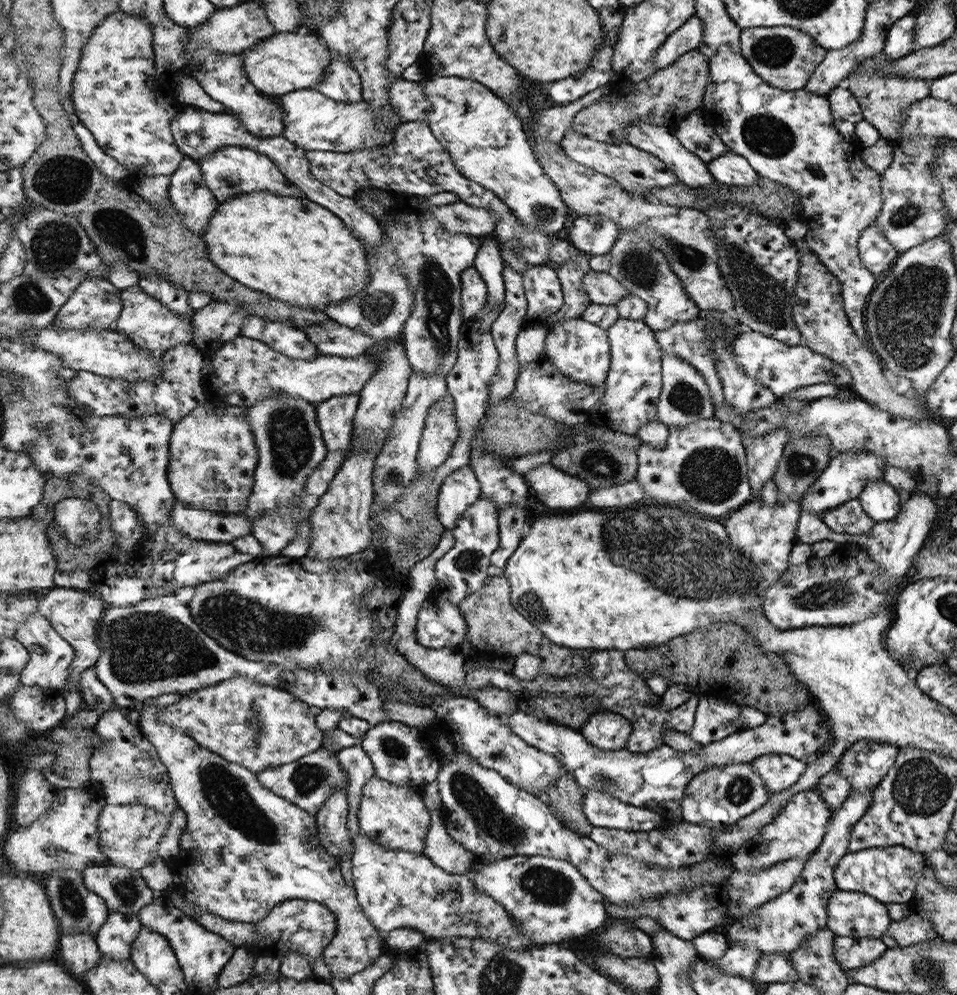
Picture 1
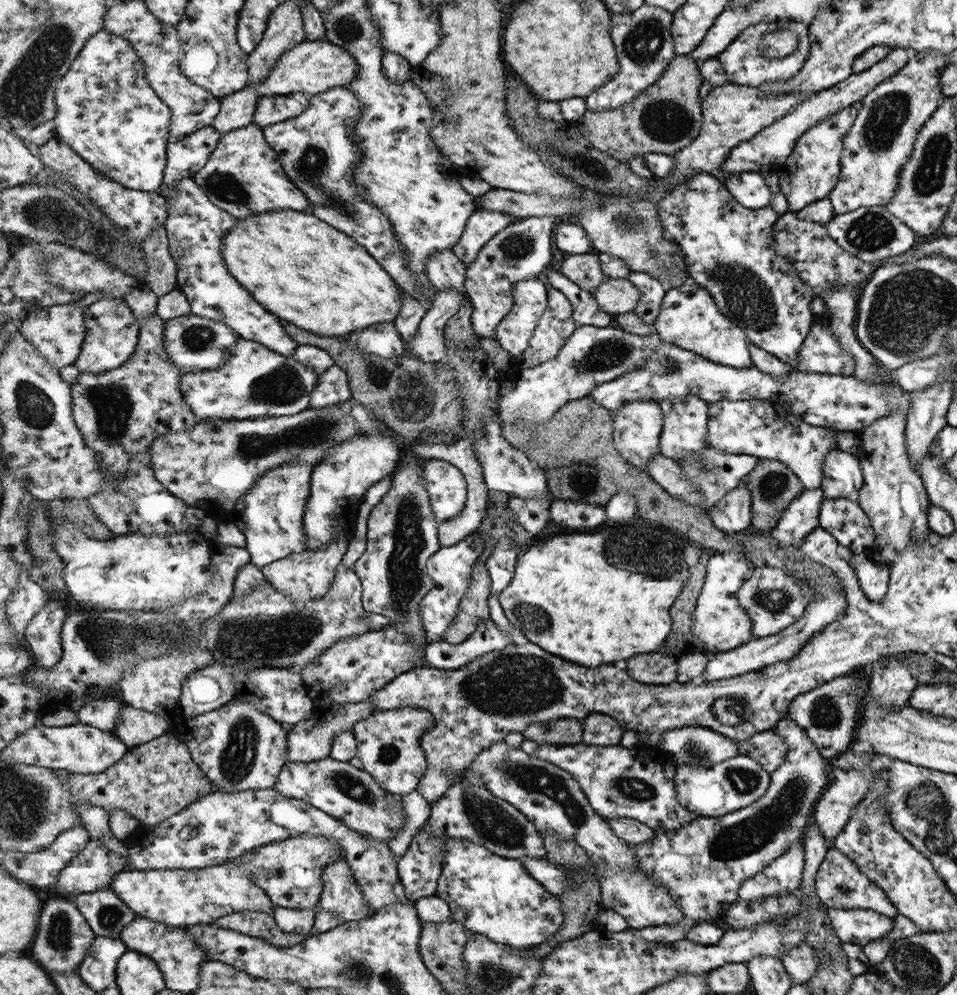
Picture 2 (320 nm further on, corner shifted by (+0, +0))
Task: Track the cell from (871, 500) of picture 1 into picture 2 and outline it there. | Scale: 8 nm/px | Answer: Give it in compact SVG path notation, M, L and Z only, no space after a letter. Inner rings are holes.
M834 450L824 460L824 472L819 487L825 491L825 498L828 499L855 499L858 492L864 488L865 477L863 472L864 468L861 467L860 458L857 455L842 450Z

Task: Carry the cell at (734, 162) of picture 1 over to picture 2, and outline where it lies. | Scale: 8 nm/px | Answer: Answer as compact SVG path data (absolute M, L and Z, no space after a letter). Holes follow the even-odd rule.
M738 172L722 178L722 183L742 206L761 209L770 206L772 190L759 172Z

